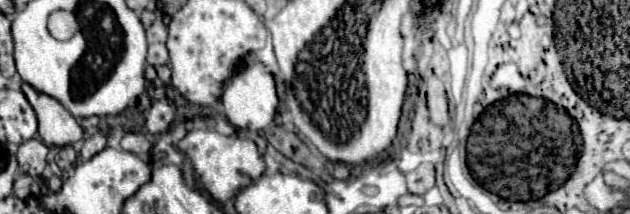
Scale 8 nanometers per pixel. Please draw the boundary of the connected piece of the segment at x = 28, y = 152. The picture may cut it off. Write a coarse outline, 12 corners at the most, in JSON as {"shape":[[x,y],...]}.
{"shape":[[32,138],[18,148],[20,174],[40,178],[48,146]]}

